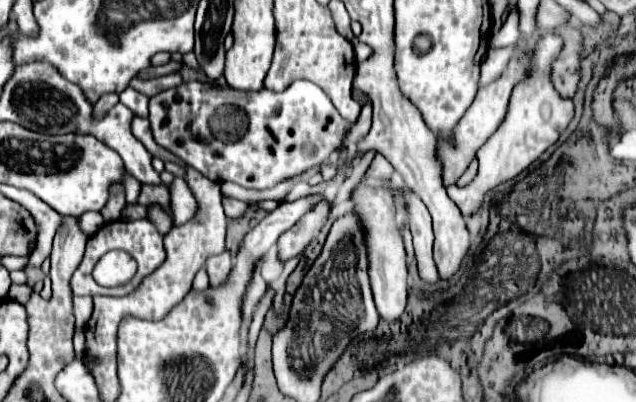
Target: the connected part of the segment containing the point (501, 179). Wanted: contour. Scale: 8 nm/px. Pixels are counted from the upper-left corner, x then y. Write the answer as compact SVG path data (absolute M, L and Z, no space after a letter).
M546 35L536 45L532 73L530 73L528 81L524 81L522 85L516 85L516 89L512 93L512 99L522 99L524 103L518 107L516 105L512 107L512 103L510 103L504 125L500 125L498 133L494 133L494 137L490 137L490 141L486 141L486 145L482 145L482 149L478 151L478 175L472 179L472 183L468 183L466 187L458 187L458 185L448 187L450 199L458 205L458 209L462 211L464 217L472 217L472 215L480 213L484 199L492 189L518 177L524 169L528 169L550 145L554 145L558 141L558 137L572 123L574 103L570 99L558 97L558 93L550 85L548 65L550 65L550 61L554 61L554 57L560 53L560 49L562 49L562 39L554 37L554 35Z

